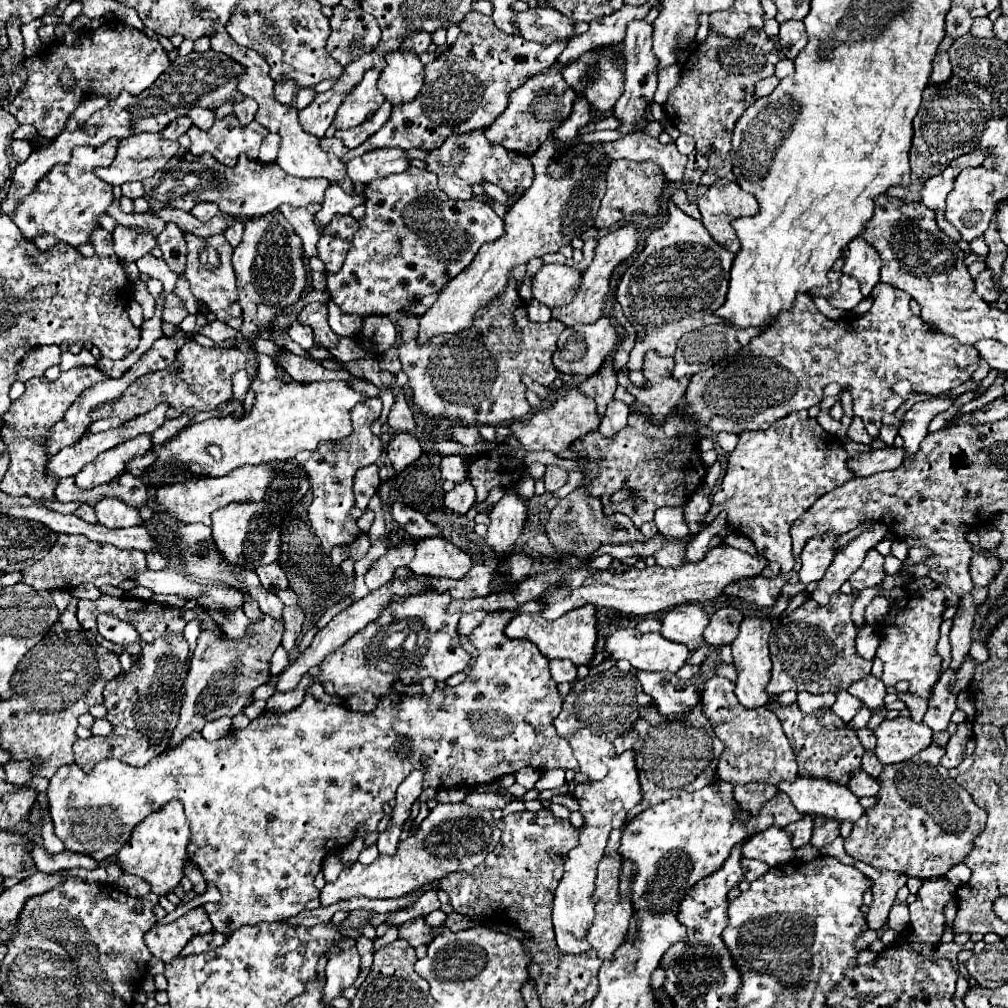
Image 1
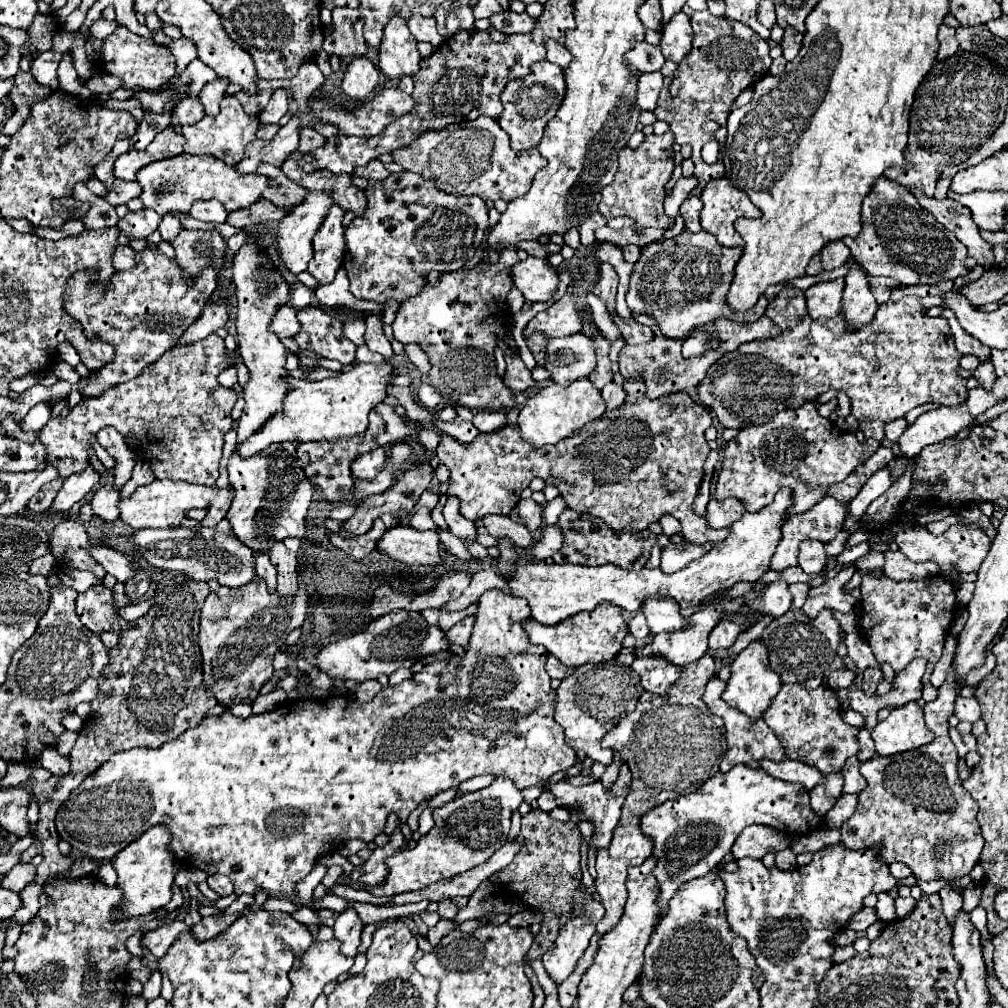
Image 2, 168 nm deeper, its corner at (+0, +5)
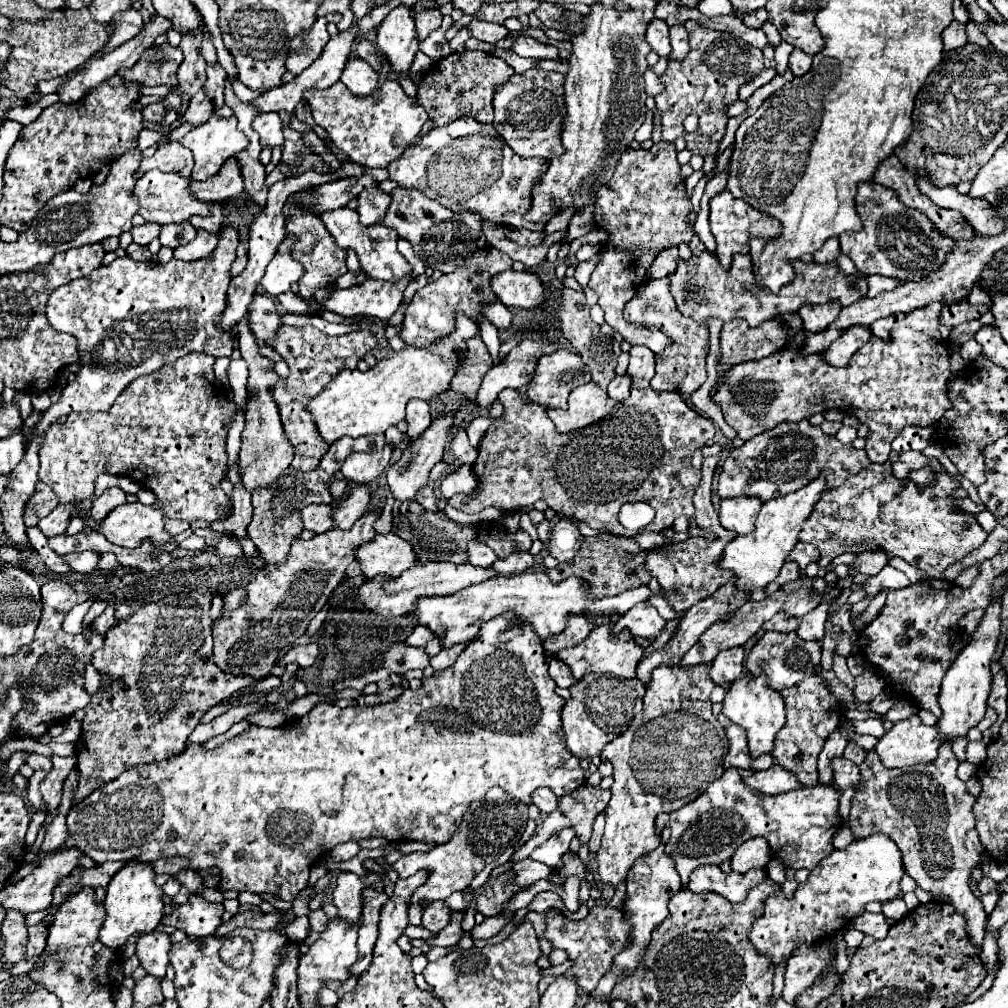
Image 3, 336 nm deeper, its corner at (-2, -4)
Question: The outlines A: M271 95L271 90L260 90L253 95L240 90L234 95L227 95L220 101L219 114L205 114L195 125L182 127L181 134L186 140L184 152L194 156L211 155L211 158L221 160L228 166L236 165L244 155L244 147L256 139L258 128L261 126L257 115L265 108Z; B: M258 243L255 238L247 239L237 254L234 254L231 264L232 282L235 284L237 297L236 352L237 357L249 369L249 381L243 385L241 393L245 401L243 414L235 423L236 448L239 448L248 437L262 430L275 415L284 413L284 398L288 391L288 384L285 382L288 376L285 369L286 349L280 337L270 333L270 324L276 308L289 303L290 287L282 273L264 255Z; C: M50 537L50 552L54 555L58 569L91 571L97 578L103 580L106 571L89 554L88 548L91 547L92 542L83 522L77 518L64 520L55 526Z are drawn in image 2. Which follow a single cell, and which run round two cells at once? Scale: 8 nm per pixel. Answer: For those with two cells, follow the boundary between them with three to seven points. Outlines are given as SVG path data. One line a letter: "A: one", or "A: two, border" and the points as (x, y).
A: two, border (233, 96), (240, 102), (242, 108), (248, 114), (256, 116)
B: one
C: one

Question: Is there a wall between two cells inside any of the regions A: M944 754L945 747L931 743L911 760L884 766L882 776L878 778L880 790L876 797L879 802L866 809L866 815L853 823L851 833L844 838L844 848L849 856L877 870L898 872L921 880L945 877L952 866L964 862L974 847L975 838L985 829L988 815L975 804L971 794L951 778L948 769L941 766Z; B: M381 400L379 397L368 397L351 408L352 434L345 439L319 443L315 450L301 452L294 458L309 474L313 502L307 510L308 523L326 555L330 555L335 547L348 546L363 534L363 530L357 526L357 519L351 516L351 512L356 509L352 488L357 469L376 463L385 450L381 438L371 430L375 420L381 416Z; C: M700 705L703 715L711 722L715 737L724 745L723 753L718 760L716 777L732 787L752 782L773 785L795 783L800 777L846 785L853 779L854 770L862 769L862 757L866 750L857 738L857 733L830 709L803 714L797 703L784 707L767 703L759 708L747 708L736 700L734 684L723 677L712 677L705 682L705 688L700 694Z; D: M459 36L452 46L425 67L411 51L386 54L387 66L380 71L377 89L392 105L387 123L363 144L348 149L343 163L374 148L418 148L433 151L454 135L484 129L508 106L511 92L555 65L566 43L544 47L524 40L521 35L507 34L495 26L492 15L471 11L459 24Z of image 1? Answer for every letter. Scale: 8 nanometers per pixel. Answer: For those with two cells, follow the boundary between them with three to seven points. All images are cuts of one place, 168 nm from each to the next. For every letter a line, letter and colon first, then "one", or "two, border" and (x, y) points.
A: one
B: one
C: two, border (765, 706), (775, 713), (780, 722), (782, 732), (796, 759), (797, 772), (800, 776)
D: two, border (424, 67), (423, 83), (415, 97), (409, 102), (392, 107)

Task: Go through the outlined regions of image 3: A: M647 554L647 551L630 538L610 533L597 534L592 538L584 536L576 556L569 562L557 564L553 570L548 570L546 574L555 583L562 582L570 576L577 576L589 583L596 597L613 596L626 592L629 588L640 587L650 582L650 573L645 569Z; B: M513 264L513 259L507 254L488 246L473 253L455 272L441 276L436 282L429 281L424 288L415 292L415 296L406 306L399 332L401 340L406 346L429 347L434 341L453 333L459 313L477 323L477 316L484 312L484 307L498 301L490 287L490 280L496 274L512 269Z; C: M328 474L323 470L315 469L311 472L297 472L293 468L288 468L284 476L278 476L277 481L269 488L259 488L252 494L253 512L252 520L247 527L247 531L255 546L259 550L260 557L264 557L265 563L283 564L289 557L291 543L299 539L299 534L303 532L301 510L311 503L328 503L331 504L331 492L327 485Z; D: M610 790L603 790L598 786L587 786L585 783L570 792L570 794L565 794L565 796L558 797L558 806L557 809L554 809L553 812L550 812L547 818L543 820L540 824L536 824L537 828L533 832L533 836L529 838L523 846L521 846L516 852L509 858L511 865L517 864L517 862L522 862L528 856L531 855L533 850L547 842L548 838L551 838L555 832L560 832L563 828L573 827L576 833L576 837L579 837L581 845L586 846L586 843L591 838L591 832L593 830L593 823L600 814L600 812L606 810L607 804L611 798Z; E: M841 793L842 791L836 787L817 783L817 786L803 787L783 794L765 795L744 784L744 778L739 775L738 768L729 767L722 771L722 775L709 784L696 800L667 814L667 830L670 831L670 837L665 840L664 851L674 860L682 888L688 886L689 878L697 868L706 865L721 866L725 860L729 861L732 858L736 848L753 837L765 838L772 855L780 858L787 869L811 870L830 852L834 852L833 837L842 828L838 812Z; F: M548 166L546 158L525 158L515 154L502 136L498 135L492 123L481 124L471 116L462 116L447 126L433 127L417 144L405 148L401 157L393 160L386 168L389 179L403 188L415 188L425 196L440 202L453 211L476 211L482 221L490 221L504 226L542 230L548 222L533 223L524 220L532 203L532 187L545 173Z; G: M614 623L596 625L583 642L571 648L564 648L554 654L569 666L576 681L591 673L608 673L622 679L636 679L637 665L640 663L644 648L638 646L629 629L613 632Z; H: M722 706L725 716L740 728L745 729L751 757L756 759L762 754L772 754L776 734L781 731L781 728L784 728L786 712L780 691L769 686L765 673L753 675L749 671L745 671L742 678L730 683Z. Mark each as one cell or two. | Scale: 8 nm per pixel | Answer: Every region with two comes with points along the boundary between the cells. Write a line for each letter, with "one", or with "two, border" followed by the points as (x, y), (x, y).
A: one
B: one
C: one
D: one
E: one
F: one
G: one
H: one

